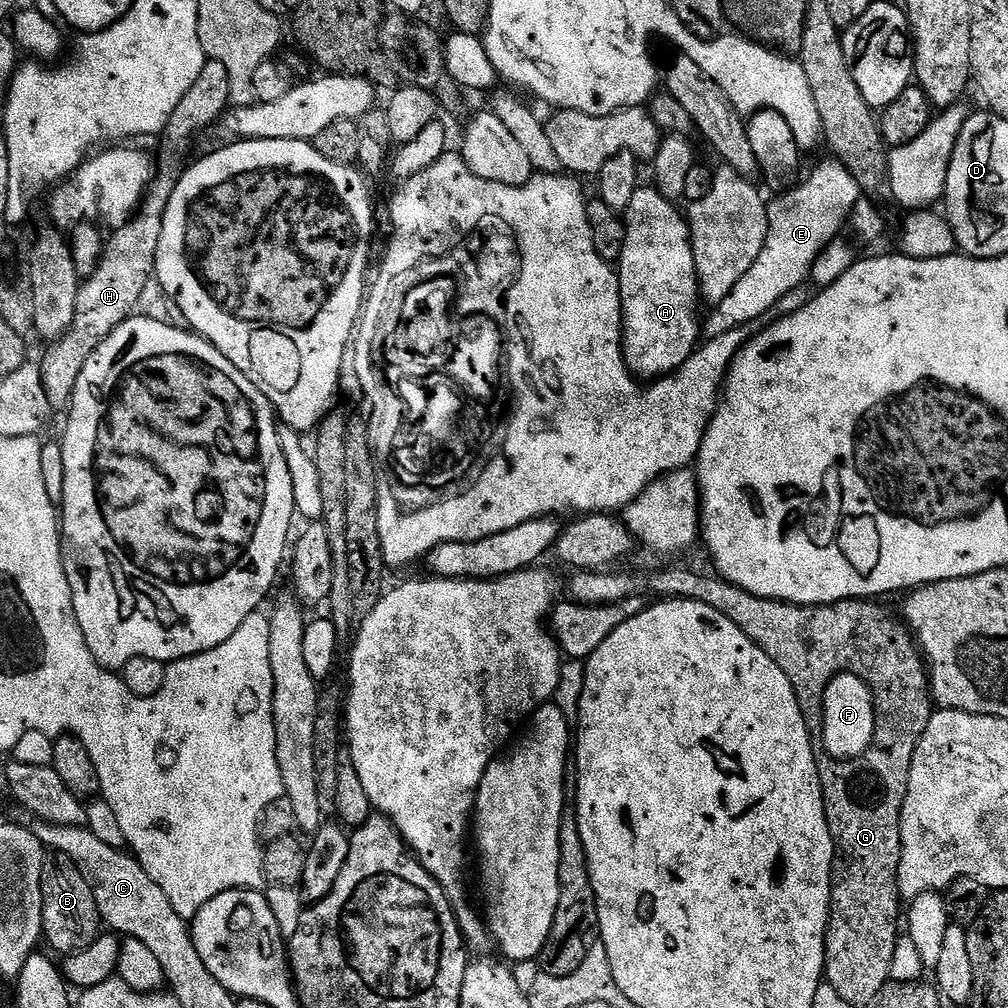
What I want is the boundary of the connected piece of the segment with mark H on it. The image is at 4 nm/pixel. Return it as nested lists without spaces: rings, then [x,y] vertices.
[[[205,59],[202,74],[198,74],[194,86],[186,90],[182,102],[178,102],[174,114],[170,114],[170,122],[166,122],[164,127],[162,141],[172,152],[158,160],[158,167],[139,201],[138,210],[133,211],[121,228],[111,233],[109,240],[107,237],[96,267],[87,273],[78,290],[74,322],[68,327],[68,332],[45,347],[48,349],[44,352],[44,361],[39,361],[38,367],[45,398],[53,409],[64,410],[71,405],[78,374],[82,374],[82,366],[86,366],[90,354],[94,354],[97,346],[137,311],[136,303],[143,298],[148,279],[151,281],[156,271],[158,238],[162,234],[166,206],[182,175],[182,163],[176,152],[186,151],[188,143],[207,124],[215,125],[228,111],[230,99],[230,78],[226,75],[226,66],[217,60]]]

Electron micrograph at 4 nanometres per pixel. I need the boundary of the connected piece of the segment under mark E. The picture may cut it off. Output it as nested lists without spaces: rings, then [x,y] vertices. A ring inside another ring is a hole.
[[[829,158],[820,163],[805,180],[799,181],[793,188],[785,193],[773,197],[767,205],[767,236],[763,243],[762,253],[750,269],[746,270],[737,285],[720,304],[707,313],[702,324],[702,332],[709,340],[718,338],[718,334],[724,334],[727,330],[737,329],[738,326],[755,323],[755,321],[772,308],[782,296],[801,287],[810,276],[813,263],[819,253],[833,240],[841,235],[841,228],[847,225],[855,205],[862,197],[860,184],[843,163],[835,158]]]

